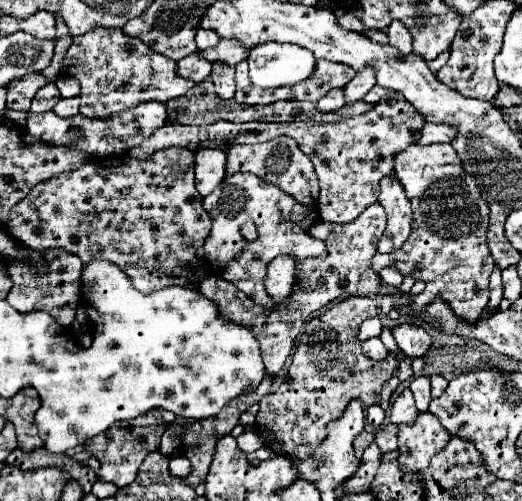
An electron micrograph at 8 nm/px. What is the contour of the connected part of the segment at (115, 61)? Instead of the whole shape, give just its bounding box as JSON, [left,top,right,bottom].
[61,28,195,120]

